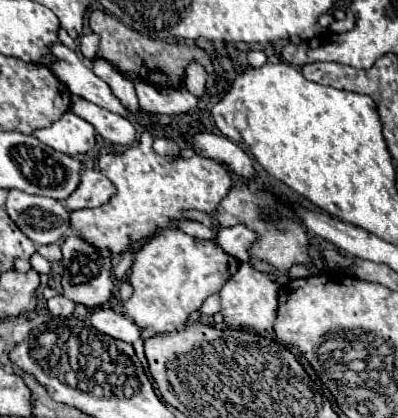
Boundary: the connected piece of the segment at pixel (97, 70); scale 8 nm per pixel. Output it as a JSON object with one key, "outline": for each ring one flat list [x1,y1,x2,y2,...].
{"outline":[[97,59,93,73,111,87,111,91,121,99,121,103,125,103,125,107,131,109,131,113,144,113,137,104,137,93,133,83,127,77,123,77,121,71,117,71,111,63,107,63,105,59]]}

